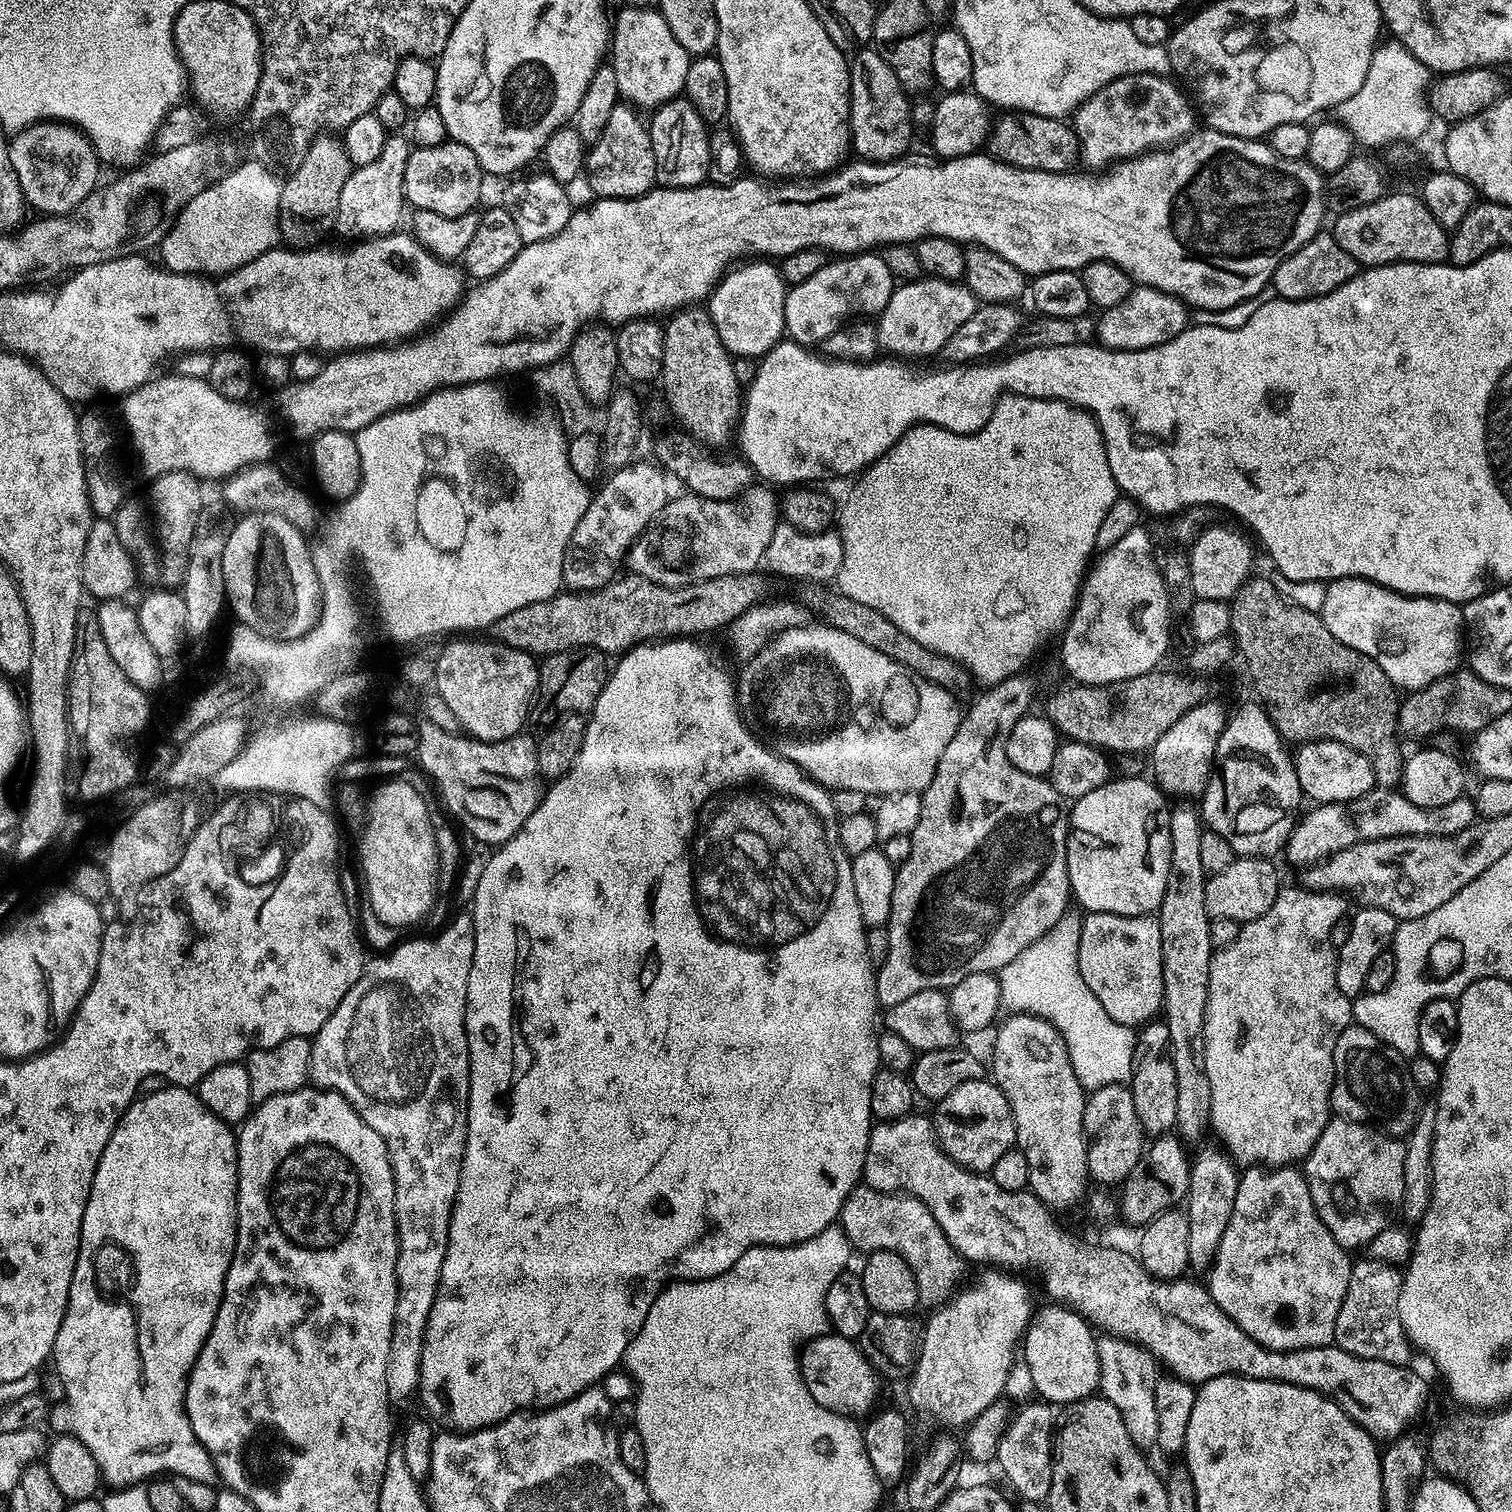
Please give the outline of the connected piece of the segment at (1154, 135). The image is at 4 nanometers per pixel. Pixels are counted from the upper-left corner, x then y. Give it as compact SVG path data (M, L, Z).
M1154 74L1123 76L1102 86L1102 90L1094 93L1074 113L1083 163L1093 164L1093 169L1100 170L1113 162L1141 155L1145 150L1171 146L1189 135L1197 127L1198 116L1193 105L1192 108L1188 105L1189 97L1175 86L1171 79Z

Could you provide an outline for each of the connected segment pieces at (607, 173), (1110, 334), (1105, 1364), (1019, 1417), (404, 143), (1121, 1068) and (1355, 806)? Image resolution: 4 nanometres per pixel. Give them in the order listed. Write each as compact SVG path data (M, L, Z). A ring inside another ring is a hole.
M621 102L610 110L610 118L606 122L606 130L602 130L602 138L591 145L586 152L586 180L592 187L592 196L605 200L633 200L635 196L645 196L657 187L656 163L654 162L654 146L648 133L649 125L639 120L637 109Z
M1133 287L1129 295L1117 305L1103 309L1096 320L1096 336L1099 343L1118 352L1137 352L1170 342L1182 330L1189 327L1190 312L1184 301L1157 288Z
M1101 1335L1096 1341L1096 1353L1100 1363L1099 1395L1111 1402L1114 1410L1122 1414L1126 1434L1141 1450L1156 1448L1158 1438L1158 1409L1154 1407L1154 1386L1158 1379L1158 1361L1142 1345L1117 1336Z
M1035 1402L1028 1404L1021 1412L1017 1411L1008 1422L1006 1434L1000 1439L1000 1445L996 1451L995 1463L1000 1464L1006 1479L1012 1483L1012 1488L1024 1502L1044 1504L1050 1494L1050 1482L1052 1481L1052 1449L1054 1447L1054 1420L1052 1424L1053 1405L1047 1402Z
M389 135L382 154L361 168L353 167L342 189L341 202L337 208L335 231L356 238L379 238L387 236L401 227L406 201L404 198L404 175L410 151L407 135Z
M1076 918L1069 924L1057 923L1036 937L1014 962L1000 969L998 1004L1001 1009L1009 1008L1009 1013L1037 1016L1053 1024L1070 1054L1074 1074L1085 1090L1127 1085L1137 1059L1137 1033L1129 1025L1114 1022L1114 1018L1102 1010L1102 1002L1090 994L1090 986L1082 982L1078 970L1079 941L1080 920Z
M1377 787L1345 804L1316 804L1313 809L1313 812L1305 811L1297 819L1295 828L1288 835L1286 853L1289 860L1299 866L1327 859L1333 853L1363 840L1458 834L1458 830L1466 830L1466 826L1478 818L1476 801L1467 795L1454 798L1454 802L1446 802L1446 806L1414 806L1414 802L1410 802L1403 791Z

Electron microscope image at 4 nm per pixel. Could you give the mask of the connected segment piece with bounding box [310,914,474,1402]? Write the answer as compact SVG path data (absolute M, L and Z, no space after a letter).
M460 916L441 936L433 940L412 940L409 944L397 943L387 954L369 959L364 965L364 972L350 986L350 990L338 1002L334 1014L321 1026L312 1040L310 1054L310 1080L321 1090L331 1090L344 1096L346 1102L386 1142L388 1161L394 1174L394 1214L396 1215L396 1237L398 1238L398 1258L396 1259L396 1305L394 1306L394 1326L390 1334L390 1354L386 1354L386 1390L389 1401L404 1400L420 1387L420 1359L422 1358L422 1342L426 1334L426 1322L430 1318L430 1306L436 1301L436 1288L440 1285L442 1262L446 1258L448 1245L448 1223L452 1207L456 1201L460 1167L464 1161L464 1147L468 1141L468 1087L470 1086L470 1062L468 1061L468 1035L464 1029L466 1018L466 986L470 978L470 966L474 958L474 934L472 933L472 917Z

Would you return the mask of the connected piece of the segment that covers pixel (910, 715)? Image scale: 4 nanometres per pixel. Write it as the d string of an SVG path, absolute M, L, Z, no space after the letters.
M816 622L814 626L796 624L791 628L785 628L779 635L764 644L741 668L743 668L740 674L742 680L741 682L739 680L738 684L743 688L743 696L752 697L763 720L772 727L772 733L769 734L768 740L766 739L767 747L771 748L777 756L794 762L794 766L801 768L811 780L829 790L858 790L869 798L883 798L899 792L923 793L934 778L938 758L942 758L942 750L946 750L950 738L954 738L954 730L958 730L960 725L962 708L961 705L956 705L957 697L953 693L926 678L913 676L910 669L894 662L894 658L886 658L886 654L874 650L874 646L866 646L866 642L858 642L854 634L846 634L845 631L820 622Z

